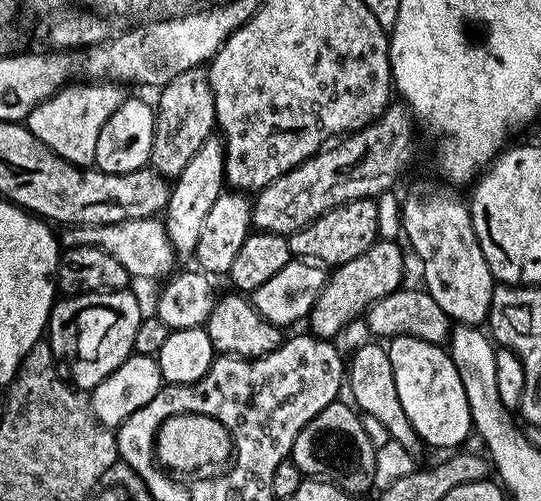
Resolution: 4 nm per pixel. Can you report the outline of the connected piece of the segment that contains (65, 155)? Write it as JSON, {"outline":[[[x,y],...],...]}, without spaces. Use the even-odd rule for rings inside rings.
{"outline":[[[72,82],[46,98],[28,115],[26,126],[54,154],[66,162],[77,164],[79,168],[95,165],[98,134],[118,106],[126,98],[121,85],[116,82]],[[84,83],[84,84],[80,84]]]}

